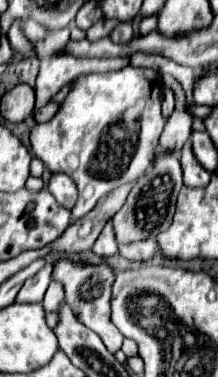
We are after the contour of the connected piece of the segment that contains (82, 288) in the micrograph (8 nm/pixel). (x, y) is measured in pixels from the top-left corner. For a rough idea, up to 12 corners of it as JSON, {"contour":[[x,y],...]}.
{"contour":[[58,259],[52,279],[74,315],[116,353],[110,321],[116,279],[108,263]]}

